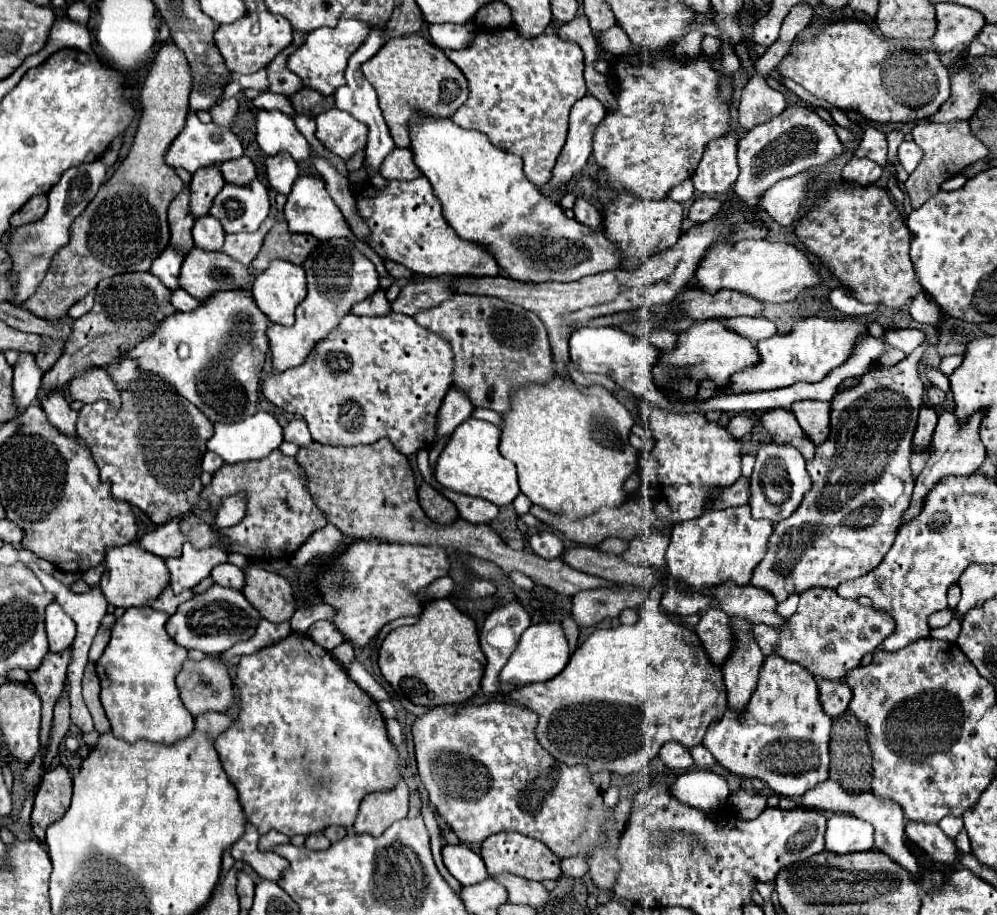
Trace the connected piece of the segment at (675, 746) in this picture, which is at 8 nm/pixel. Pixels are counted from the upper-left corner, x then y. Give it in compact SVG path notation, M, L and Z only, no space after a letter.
M669 741L661 747L661 753L659 753L661 761L671 767L671 769L683 769L687 771L689 767L693 767L693 757L691 753L677 741Z

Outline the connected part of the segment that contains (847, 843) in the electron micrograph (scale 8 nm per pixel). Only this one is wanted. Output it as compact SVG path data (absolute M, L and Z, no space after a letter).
M835 813L827 819L825 849L835 855L873 849L873 827L853 815Z

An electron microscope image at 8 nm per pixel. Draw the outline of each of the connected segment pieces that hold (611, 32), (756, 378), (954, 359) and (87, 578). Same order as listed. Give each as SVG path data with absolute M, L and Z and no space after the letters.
M613 25L613 27L609 27L607 31L601 33L601 45L615 57L627 55L631 51L631 43L629 43L625 31L617 25Z
M807 317L797 321L789 333L769 337L757 343L761 363L751 371L735 375L731 387L725 393L747 393L747 391L765 391L791 387L799 381L817 383L823 381L833 369L841 367L855 351L861 337L865 337L867 325L859 321L831 321L823 317Z
M951 355L942 358L939 369L946 375L950 375L963 361L963 355Z
M102 563L94 568L87 570L82 574L82 580L84 580L89 586L93 587L99 584L105 567Z

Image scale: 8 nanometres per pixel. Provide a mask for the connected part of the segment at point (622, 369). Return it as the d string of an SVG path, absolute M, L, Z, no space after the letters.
M581 327L579 331L575 331L575 335L571 335L569 339L571 345L571 361L577 365L577 369L581 373L599 373L599 375L607 375L609 379L613 379L621 389L629 391L633 397L651 403L659 409L665 409L669 413L675 415L691 415L691 413L703 413L703 415L715 411L715 407L711 405L711 399L707 403L699 403L699 405L691 405L691 403L677 403L677 401L669 401L665 395L661 395L657 391L657 387L651 383L651 363L655 363L655 347L641 337L631 337L627 333L623 333L621 329L615 327Z

